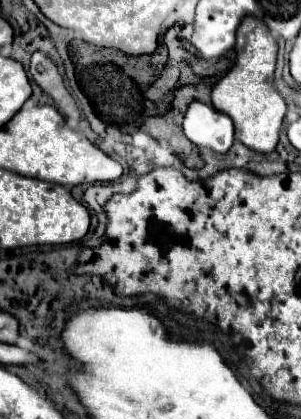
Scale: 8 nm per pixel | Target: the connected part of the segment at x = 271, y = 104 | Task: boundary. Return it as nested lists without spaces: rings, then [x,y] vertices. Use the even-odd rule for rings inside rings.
[[[247,16],[239,30],[237,30],[237,62],[235,66],[221,78],[221,82],[213,88],[211,92],[211,100],[213,106],[221,112],[225,112],[227,116],[231,116],[233,124],[235,124],[235,138],[239,142],[243,142],[247,148],[255,150],[255,152],[273,152],[279,140],[279,130],[283,124],[283,116],[285,116],[285,102],[281,98],[281,94],[273,88],[273,72],[275,72],[275,62],[277,62],[277,42],[271,36],[271,32],[267,30],[267,26],[263,22],[259,22],[253,16]]]

